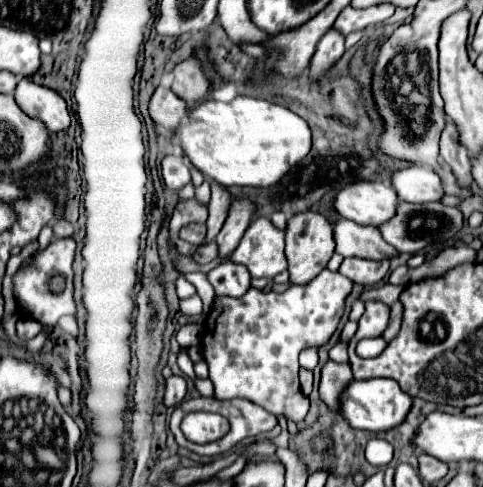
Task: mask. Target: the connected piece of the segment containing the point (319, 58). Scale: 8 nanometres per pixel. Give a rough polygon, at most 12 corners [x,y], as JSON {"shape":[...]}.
{"shape":[[332,26],[316,44],[312,78],[344,54],[344,36]]}

